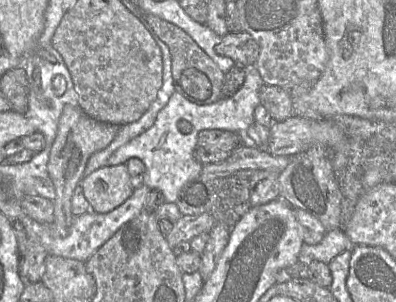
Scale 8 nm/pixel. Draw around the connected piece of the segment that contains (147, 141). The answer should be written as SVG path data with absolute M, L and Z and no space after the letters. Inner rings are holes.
M248 66L246 68L245 80L240 89L234 95L222 97L214 103L197 105L175 91L171 95L168 103L158 112L154 124L148 130L113 152L105 166L126 164L130 158L140 159L145 165L143 184L150 190L160 191L164 196L165 202L175 203L181 188L201 173L203 165L194 156L198 135L201 131L206 129L220 129L236 132L244 135L245 143L243 145L250 144L245 137L246 131L254 123L254 111L260 104L259 92L264 84L256 66Z

